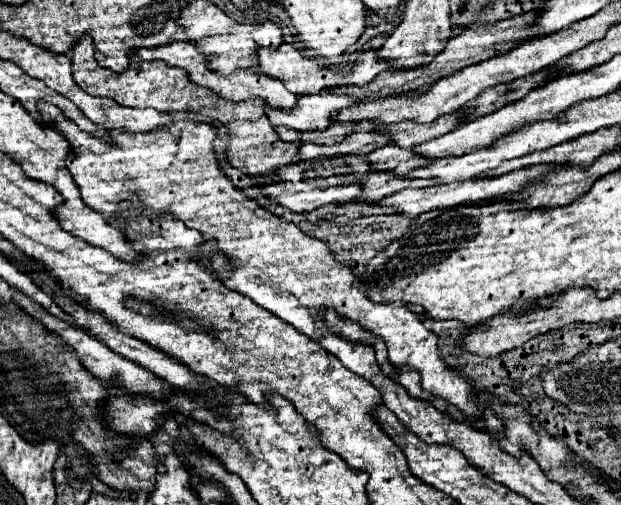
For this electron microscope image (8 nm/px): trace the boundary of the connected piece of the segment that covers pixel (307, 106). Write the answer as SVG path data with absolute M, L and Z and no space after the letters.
M324 88L318 94L298 96L298 104L292 110L266 108L266 114L274 126L288 126L292 130L326 130L332 120L330 112L356 104L348 94L334 94Z

